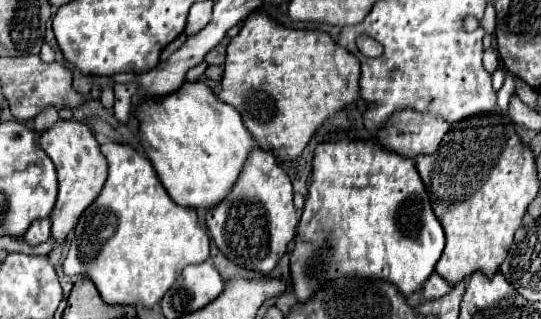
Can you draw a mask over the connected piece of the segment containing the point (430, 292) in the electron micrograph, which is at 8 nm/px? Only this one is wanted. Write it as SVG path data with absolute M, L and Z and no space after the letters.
M432 273L428 283L424 283L424 289L420 291L420 297L424 301L432 301L432 299L440 299L440 297L448 295L448 291L452 291L452 287L438 273Z

